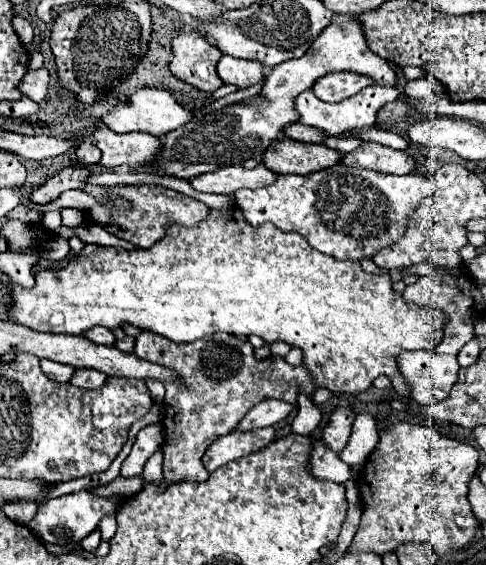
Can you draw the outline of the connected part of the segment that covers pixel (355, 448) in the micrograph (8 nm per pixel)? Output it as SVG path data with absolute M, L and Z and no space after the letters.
M360 413L360 415L356 415L348 443L338 453L338 457L350 467L362 465L368 459L368 455L374 451L376 445L378 445L376 419L370 413Z

